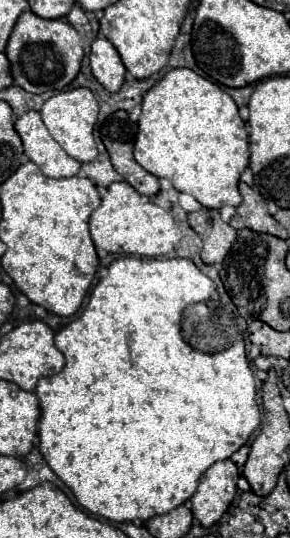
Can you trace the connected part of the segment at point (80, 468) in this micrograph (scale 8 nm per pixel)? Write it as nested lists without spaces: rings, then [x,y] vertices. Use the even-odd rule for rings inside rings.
[[[121,257],[113,261],[107,275],[97,283],[91,293],[89,307],[81,319],[65,325],[55,335],[57,349],[65,355],[67,365],[53,377],[41,379],[35,393],[41,401],[43,413],[39,423],[41,453],[49,467],[65,481],[67,487],[77,495],[79,503],[93,515],[101,515],[109,521],[149,521],[155,515],[169,513],[171,509],[183,505],[193,497],[207,467],[221,459],[229,459],[237,449],[247,443],[252,433],[261,423],[258,407],[258,393],[254,373],[246,356],[245,341],[237,325],[227,317],[213,281],[189,259],[181,257]]]

